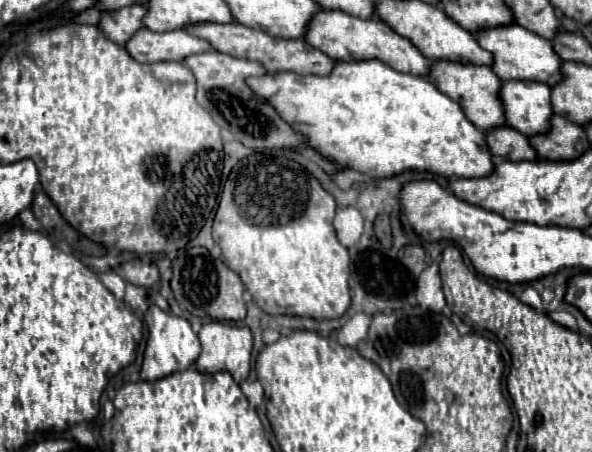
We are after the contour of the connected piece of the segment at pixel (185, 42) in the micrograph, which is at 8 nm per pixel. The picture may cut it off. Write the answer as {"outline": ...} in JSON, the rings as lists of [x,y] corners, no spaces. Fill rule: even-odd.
{"outline":[[[141,27],[123,47],[139,63],[181,61],[187,55],[211,49],[209,43],[189,35],[183,29],[155,33],[155,31],[149,31],[145,27]]]}

